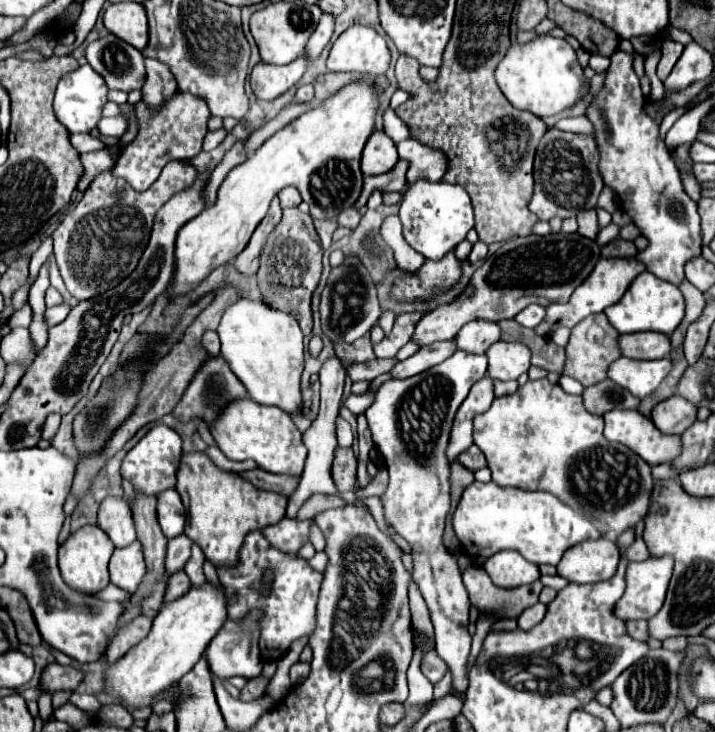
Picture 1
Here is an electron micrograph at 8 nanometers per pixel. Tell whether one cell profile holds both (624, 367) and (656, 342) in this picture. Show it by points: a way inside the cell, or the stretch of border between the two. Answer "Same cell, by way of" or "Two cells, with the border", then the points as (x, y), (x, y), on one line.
Two cells, with the border (622, 356), (638, 360), (657, 360), (664, 359), (665, 357), (670, 357)

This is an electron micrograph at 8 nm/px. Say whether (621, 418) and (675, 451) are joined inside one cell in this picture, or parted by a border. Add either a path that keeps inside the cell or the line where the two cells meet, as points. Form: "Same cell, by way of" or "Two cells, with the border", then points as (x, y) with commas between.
Same cell, by way of (645, 442)

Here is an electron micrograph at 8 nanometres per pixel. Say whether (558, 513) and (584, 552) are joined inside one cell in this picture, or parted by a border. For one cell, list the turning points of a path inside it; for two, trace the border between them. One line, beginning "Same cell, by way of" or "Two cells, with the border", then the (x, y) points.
Two cells, with the border (556, 566), (567, 552), (567, 549), (574, 547), (577, 543), (587, 542), (587, 539), (595, 540), (602, 536)

